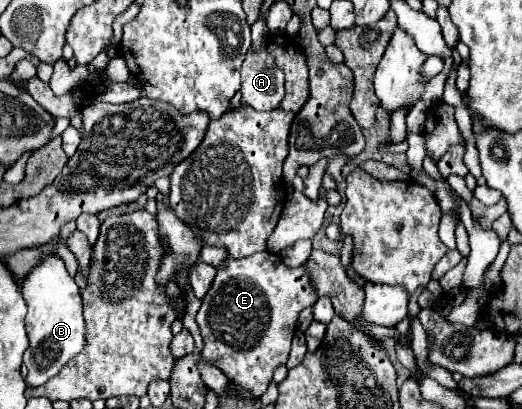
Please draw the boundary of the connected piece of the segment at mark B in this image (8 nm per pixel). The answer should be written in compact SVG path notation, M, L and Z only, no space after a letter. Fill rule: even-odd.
M53 254L45 256L29 276L23 280L23 298L27 302L27 338L29 348L23 354L23 364L27 366L25 382L27 386L41 386L51 376L55 376L75 354L79 354L85 346L85 320L83 320L83 306L79 296L79 286L67 274L63 262Z

